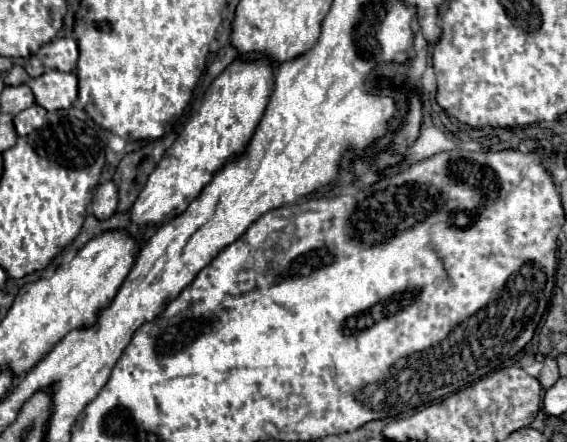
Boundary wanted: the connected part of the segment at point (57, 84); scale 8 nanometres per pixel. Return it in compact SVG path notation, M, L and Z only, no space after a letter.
M46 69L40 77L34 77L30 89L36 97L36 103L46 111L68 109L78 95L78 81L74 73L60 73L56 69Z

